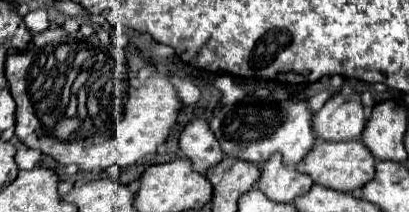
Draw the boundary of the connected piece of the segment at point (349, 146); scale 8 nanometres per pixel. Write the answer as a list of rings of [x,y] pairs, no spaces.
[[[319,140],[319,144],[315,144],[315,152],[311,152],[307,160],[301,160],[297,168],[299,172],[311,174],[311,178],[317,184],[323,184],[341,192],[355,192],[375,178],[375,162],[377,162],[375,156],[361,140],[345,140],[345,142]]]

